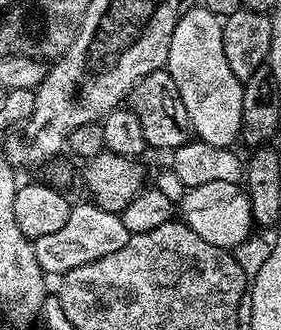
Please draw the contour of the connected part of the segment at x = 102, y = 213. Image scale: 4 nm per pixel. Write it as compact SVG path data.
M93 202L85 203L75 203L71 207L68 222L64 222L56 234L44 234L44 238L33 241L36 262L43 273L65 274L68 270L76 270L88 262L104 258L104 254L116 254L116 250L128 242L131 233L124 226L119 213L100 209Z

